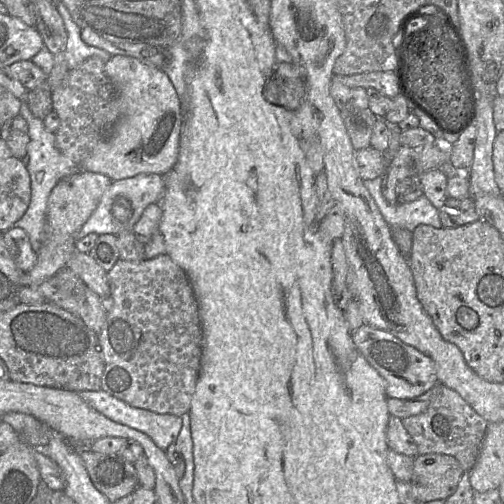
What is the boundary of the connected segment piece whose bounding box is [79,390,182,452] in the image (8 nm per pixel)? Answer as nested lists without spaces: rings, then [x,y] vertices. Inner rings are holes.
[[[103,390],[82,391],[80,397],[93,409],[114,422],[147,434],[164,452],[175,443],[182,428],[182,418],[135,408]]]

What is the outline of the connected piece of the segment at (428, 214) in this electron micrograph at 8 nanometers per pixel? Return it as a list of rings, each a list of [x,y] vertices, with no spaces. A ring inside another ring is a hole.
[[[383,177],[363,181],[374,200],[379,212],[390,227],[401,227],[413,231],[418,225],[425,224],[441,228],[439,210],[422,195],[413,202],[389,203],[382,193]]]

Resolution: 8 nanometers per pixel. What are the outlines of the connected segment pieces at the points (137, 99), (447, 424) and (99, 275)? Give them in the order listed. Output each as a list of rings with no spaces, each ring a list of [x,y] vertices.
[[[126,55],[111,56],[105,63],[105,72],[117,93],[118,119],[109,134],[82,161],[81,169],[105,175],[111,182],[139,174],[165,176],[177,161],[181,132],[181,98],[177,95],[174,85],[162,69],[151,67]]]
[[[441,383],[433,387],[433,400],[423,413],[402,419],[402,424],[415,442],[418,453],[453,456],[463,472],[474,467],[487,430],[488,422],[456,391]]]
[[[75,250],[68,260],[67,266],[79,276],[89,289],[101,298],[108,297],[111,294],[107,272],[89,254]]]

